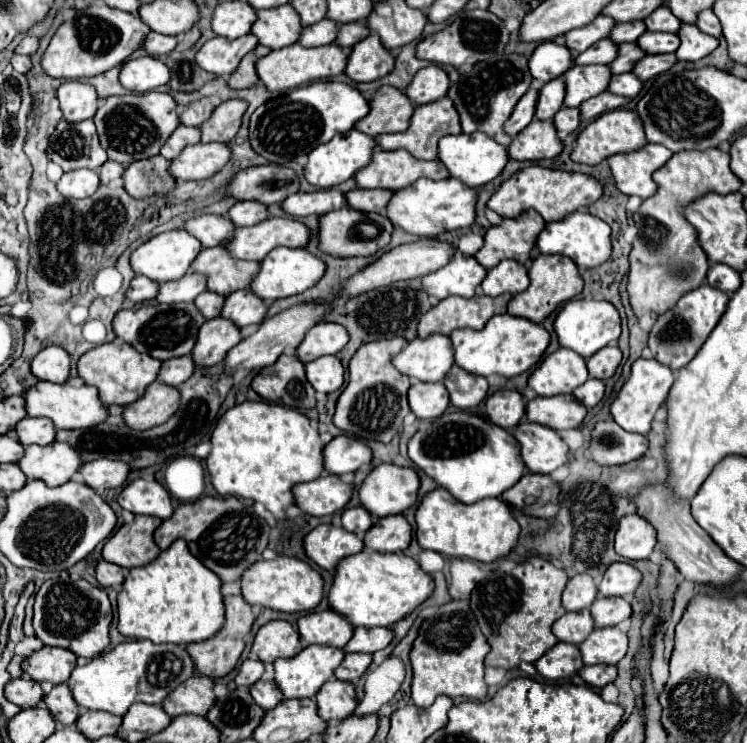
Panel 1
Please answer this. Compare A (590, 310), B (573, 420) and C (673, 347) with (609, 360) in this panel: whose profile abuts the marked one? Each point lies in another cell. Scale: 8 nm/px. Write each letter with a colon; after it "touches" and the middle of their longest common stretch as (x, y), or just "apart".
A: touches (600, 349)
B: apart
C: apart

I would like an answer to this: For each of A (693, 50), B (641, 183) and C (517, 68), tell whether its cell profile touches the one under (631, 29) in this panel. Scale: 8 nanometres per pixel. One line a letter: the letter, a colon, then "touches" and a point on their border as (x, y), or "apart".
A: apart
B: apart
C: apart

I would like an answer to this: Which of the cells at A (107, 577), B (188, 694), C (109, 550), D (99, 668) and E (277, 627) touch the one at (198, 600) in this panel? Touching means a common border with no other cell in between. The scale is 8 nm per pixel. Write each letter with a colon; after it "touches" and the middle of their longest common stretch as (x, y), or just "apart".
A: touches (123, 578)
B: apart
C: touches (145, 564)
D: touches (158, 643)
E: apart

